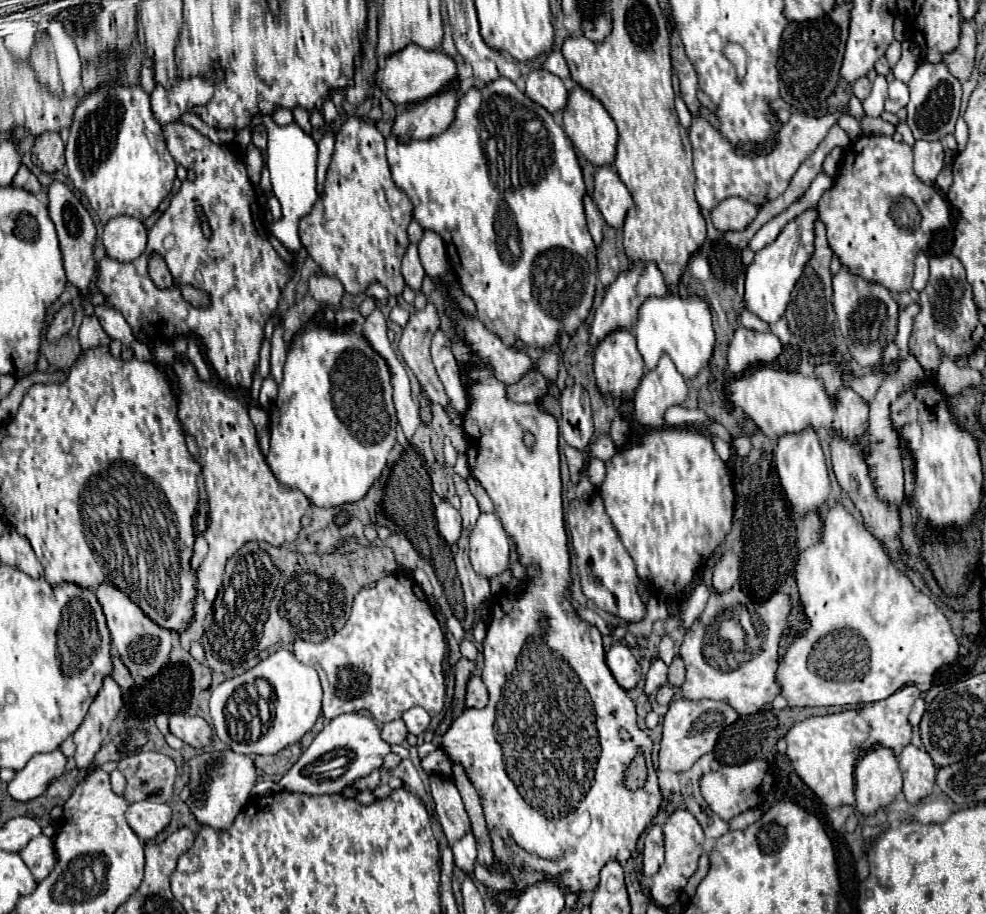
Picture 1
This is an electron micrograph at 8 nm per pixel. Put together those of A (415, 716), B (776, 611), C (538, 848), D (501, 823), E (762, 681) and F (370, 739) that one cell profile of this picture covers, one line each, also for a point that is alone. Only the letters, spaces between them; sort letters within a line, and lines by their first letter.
A
B E
C D
F

